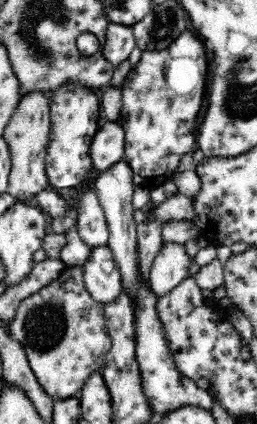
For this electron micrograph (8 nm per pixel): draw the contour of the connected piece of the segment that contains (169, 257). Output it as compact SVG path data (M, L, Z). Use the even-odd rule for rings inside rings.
M167 243L161 247L158 255L154 258L150 270L150 287L151 291L155 294L158 300L161 297L167 297L173 290L181 285L185 279L191 275L189 273L189 255L185 253L185 247L181 243Z

